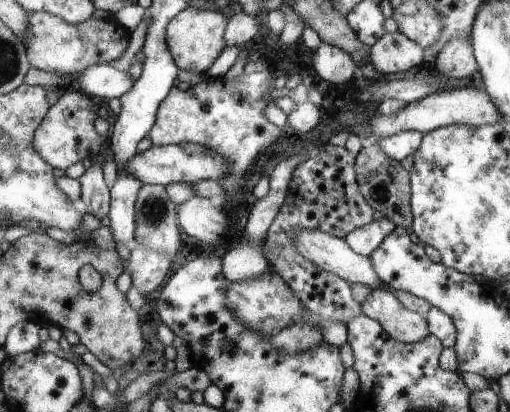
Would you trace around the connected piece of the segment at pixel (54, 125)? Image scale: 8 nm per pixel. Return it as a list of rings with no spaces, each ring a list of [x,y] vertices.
[[[75,87],[63,90],[57,103],[50,107],[46,119],[34,133],[34,149],[53,169],[66,170],[71,165],[81,162],[83,157],[97,153],[99,147],[105,145],[103,137],[99,137],[99,133],[95,131],[93,121],[95,103],[89,99],[89,95],[83,94]]]

